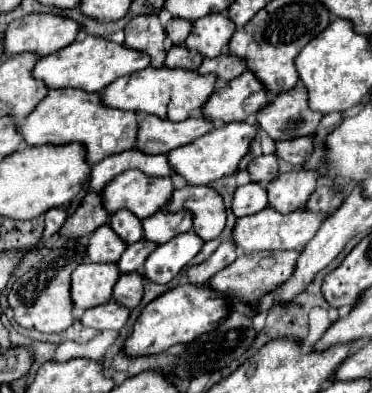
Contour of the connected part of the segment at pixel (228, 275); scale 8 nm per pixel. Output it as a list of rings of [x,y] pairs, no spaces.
[[[257,251],[257,253],[239,253],[239,257],[227,265],[225,269],[221,269],[213,279],[209,279],[209,287],[217,287],[217,291],[221,293],[229,293],[233,297],[243,299],[243,301],[257,301],[261,297],[265,297],[267,293],[273,293],[275,289],[279,289],[283,283],[287,283],[287,279],[293,275],[295,267],[297,267],[297,259],[299,259],[301,251]]]

